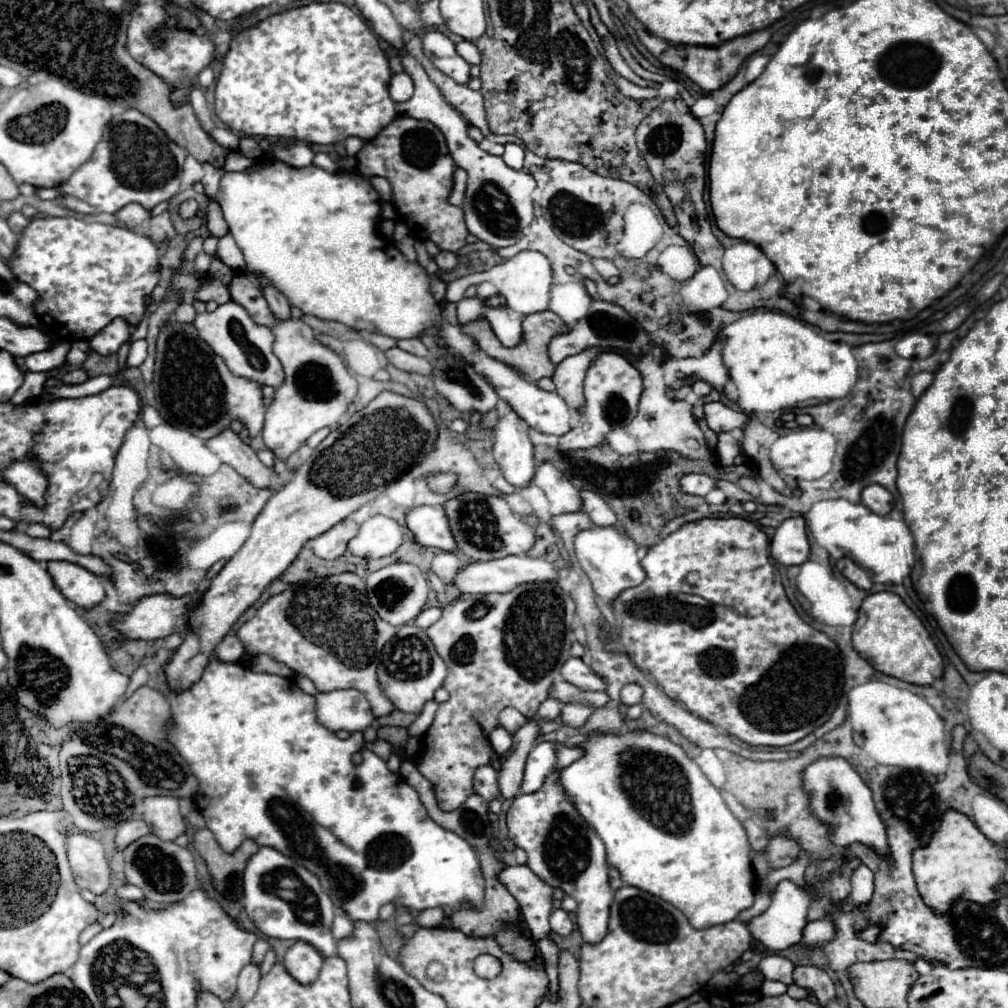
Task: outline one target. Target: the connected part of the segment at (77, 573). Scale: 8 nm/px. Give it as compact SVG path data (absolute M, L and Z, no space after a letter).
M48 562L48 574L56 588L78 608L92 608L106 596L104 580L72 562Z

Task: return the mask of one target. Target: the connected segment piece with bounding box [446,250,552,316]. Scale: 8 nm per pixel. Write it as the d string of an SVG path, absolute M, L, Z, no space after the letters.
M526 250L526 252L520 252L514 258L506 260L504 264L494 266L488 272L474 274L474 276L466 276L462 280L458 278L456 282L448 284L448 296L446 296L446 300L448 302L458 302L462 298L460 294L464 294L464 290L470 284L478 284L478 282L484 282L484 280L492 282L498 288L498 292L506 298L508 308L520 312L522 316L548 310L548 304L550 304L550 288L552 288L552 268L550 268L550 262L546 260L546 256L542 256L540 252Z

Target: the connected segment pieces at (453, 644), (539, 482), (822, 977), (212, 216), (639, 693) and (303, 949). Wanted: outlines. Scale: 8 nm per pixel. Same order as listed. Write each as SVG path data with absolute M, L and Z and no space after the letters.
M530 582L520 584L508 594L462 594L454 602L442 608L442 618L432 624L428 636L448 666L444 688L450 692L450 700L438 706L434 724L422 738L422 764L418 770L432 782L438 806L442 810L454 810L466 802L472 790L472 774L478 764L490 762L490 728L498 724L502 708L516 708L526 718L534 718L538 706L548 698L548 690L554 678L560 674L562 664L570 658L570 646L574 634L570 628L570 614L566 614L564 594L558 582Z
M540 464L534 484L546 494L550 502L550 516L570 514L582 510L580 492L570 484L570 480L556 470L552 464Z
M796 966L796 970L794 970L794 984L810 988L822 1006L826 1006L828 1002L836 1000L834 982L820 968L814 968L814 966Z
M218 202L208 204L208 230L212 236L218 236L218 238L228 234L228 224L224 220L224 214Z
M636 682L626 684L626 686L622 688L622 692L620 692L620 702L622 702L624 706L640 704L642 698L644 698L644 688L642 688L640 684L636 684Z
M296 942L284 956L286 970L300 982L310 984L322 968L322 954L308 942Z

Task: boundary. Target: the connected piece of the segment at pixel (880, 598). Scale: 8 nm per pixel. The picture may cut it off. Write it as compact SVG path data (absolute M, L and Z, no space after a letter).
M878 592L864 598L854 624L852 644L874 670L910 684L930 686L944 674L942 656L930 634L922 626L920 618L894 592Z

